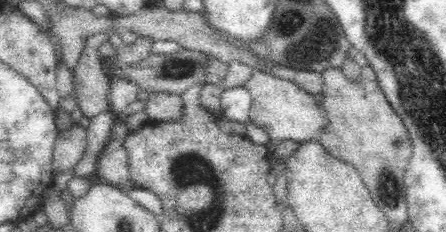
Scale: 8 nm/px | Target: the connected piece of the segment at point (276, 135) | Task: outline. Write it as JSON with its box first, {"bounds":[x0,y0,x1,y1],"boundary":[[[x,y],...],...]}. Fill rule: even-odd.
{"bounds":[241,69,323,143],"boundary":[[[254,69],[241,86],[250,97],[249,123],[269,135],[271,141],[279,143],[283,139],[297,139],[303,143],[315,139],[319,133],[323,112],[318,107],[318,98],[305,93],[293,82],[265,70]]]}

